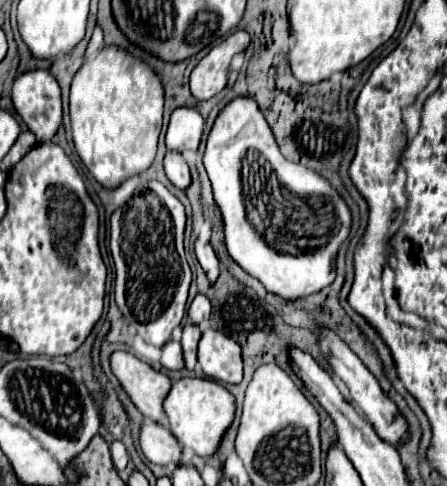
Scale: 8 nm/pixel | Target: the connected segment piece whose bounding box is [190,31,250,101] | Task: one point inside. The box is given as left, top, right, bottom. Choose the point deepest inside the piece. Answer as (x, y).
(209, 77)

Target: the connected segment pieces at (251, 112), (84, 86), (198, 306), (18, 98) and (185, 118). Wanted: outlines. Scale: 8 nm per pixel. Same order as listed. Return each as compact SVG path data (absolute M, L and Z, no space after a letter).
M236 97L218 113L208 135L204 165L212 181L214 199L222 211L228 253L246 273L260 279L270 293L284 299L308 297L334 283L334 259L342 243L350 237L352 213L324 175L282 157L272 129L252 97Z
M118 45L100 49L72 79L70 119L74 147L94 179L104 187L116 187L152 165L162 129L162 113L164 87L160 77L142 59L128 55Z
M196 295L194 301L188 307L188 319L194 325L200 325L202 321L206 321L210 317L210 301L204 295Z
M28 71L22 73L14 85L12 85L12 101L28 129L36 135L40 143L50 141L56 131L62 125L62 99L60 99L60 87L58 81L48 73L48 71Z
M180 107L172 113L166 133L166 147L170 151L196 151L202 137L204 119L196 109Z

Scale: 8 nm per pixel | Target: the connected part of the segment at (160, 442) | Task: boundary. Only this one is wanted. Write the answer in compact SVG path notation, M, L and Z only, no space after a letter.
M144 421L140 431L142 453L156 465L178 467L182 465L182 447L168 427L154 421Z

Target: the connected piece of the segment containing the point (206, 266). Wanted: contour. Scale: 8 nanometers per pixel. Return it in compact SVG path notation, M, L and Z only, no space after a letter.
M198 239L198 241L196 241L196 257L198 257L202 269L206 271L210 283L214 285L216 279L218 279L218 275L220 275L220 263L218 263L218 257L216 257L214 249L210 249L210 245L204 245L204 243Z

